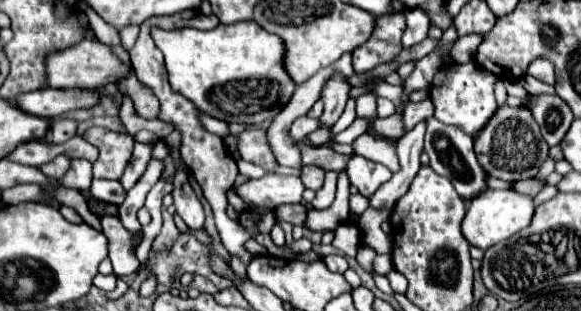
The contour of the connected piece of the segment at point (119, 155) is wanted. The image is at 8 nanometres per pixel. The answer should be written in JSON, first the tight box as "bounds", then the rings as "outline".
{"bounds":[82,126,134,180],"outline":[[[98,126],[88,128],[82,138],[94,144],[100,150],[98,160],[94,162],[94,178],[118,180],[132,156],[134,138],[122,132],[110,132]]]}

